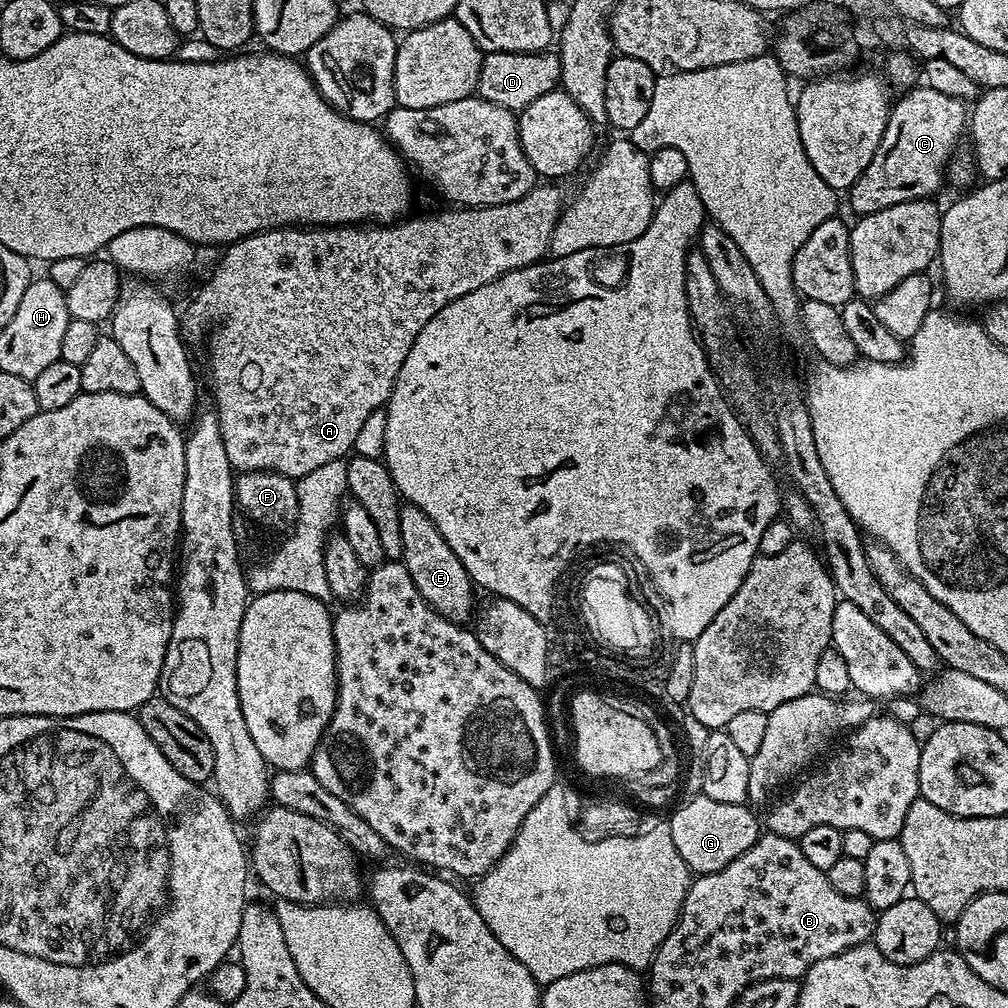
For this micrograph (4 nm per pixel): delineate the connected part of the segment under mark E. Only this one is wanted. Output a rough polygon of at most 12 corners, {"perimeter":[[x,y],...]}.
{"perimeter":[[401,503],[402,562],[418,594],[461,626],[477,593],[438,526]]}

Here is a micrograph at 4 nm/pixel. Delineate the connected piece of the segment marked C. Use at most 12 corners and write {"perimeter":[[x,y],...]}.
{"perimeter":[[927,86],[891,105],[852,187],[857,217],[927,200],[965,135],[965,101]]}

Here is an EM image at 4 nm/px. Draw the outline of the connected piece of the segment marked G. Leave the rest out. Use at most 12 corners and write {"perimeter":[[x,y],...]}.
{"perimeter":[[703,794],[667,821],[689,870],[717,872],[762,835],[748,804]]}

